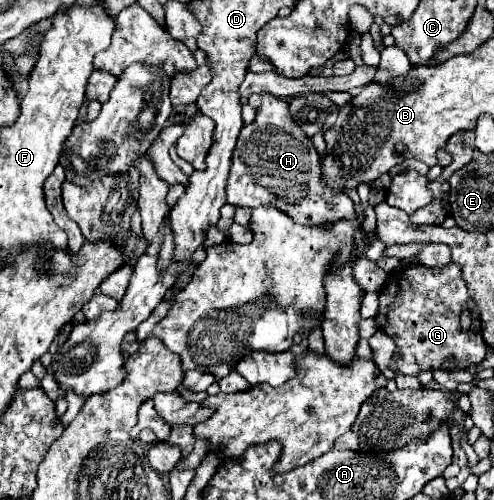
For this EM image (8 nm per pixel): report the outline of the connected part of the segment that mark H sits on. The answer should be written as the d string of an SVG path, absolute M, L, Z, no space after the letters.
M262 94L262 106L252 124L244 126L234 148L232 170L226 186L228 204L256 208L274 204L300 224L332 224L342 218L356 218L354 204L344 192L326 186L322 178L322 158L312 140L292 122L288 102Z

